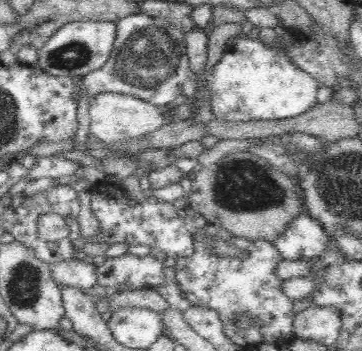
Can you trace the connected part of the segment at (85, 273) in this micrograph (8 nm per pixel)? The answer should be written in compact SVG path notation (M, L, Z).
M76 259L53 266L52 277L59 287L73 287L83 291L89 291L98 284L95 265Z

